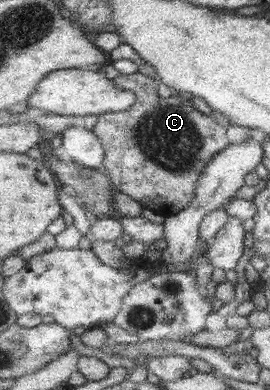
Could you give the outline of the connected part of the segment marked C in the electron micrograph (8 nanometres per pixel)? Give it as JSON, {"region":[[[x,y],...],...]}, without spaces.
{"region":[[[140,72],[122,74],[115,80],[116,86],[128,90],[137,96],[136,104],[128,111],[100,115],[93,132],[102,140],[106,151],[103,170],[111,177],[115,189],[128,194],[144,207],[165,217],[184,211],[195,199],[199,177],[207,171],[207,165],[218,153],[230,146],[226,127],[222,127],[213,116],[203,114],[195,108],[191,100],[171,95],[163,99],[158,93],[159,79]]]}

